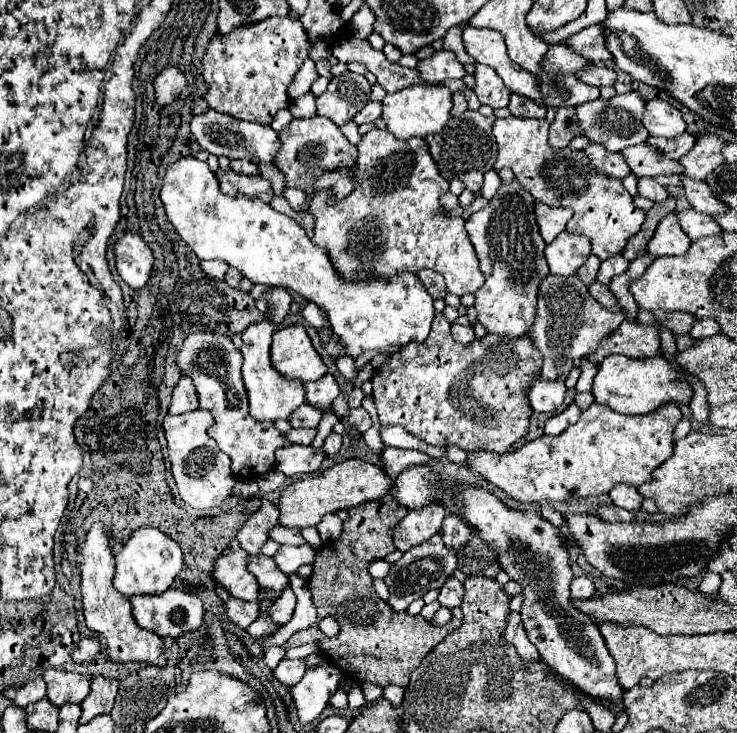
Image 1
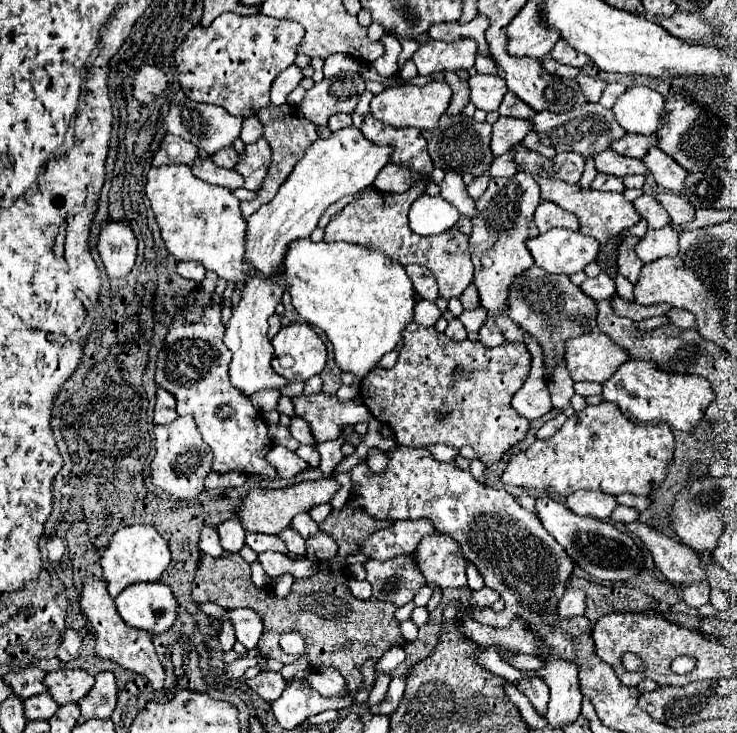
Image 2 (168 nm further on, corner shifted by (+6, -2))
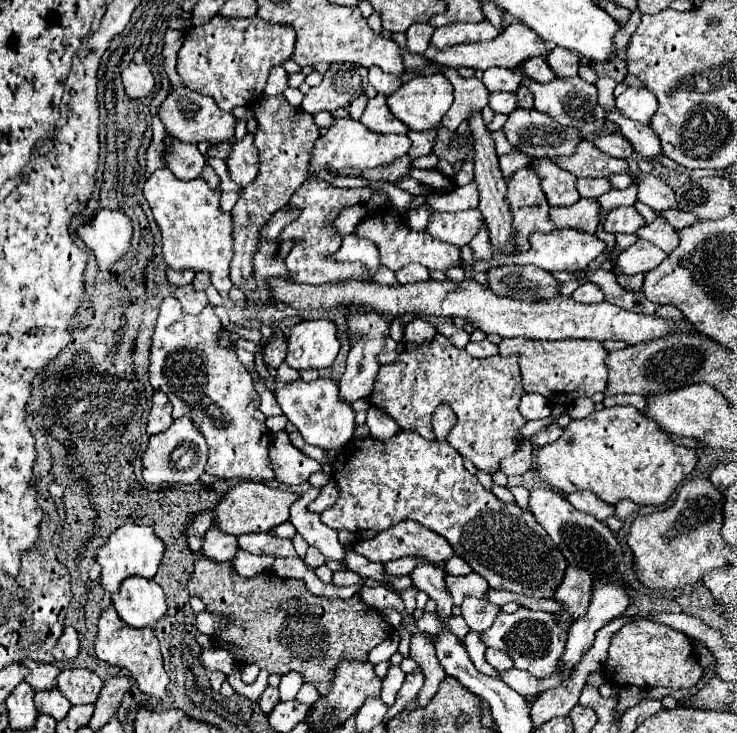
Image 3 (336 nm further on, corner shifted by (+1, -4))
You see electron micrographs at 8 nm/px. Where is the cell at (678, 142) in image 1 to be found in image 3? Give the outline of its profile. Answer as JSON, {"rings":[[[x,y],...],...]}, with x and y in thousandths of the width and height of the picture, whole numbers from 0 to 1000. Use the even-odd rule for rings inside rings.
{"rings":[[[833,181],[833,184],[822,184],[822,187],[809,187],[806,190],[806,198],[830,211],[830,214],[839,214],[839,217],[852,217],[858,211],[858,198],[841,184],[841,181]]]}

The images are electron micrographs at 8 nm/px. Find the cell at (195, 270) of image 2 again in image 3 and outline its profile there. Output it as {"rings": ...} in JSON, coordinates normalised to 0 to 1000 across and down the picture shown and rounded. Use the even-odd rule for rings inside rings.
{"rings":[[[225,367],[225,381],[239,389],[239,392],[247,392],[247,389],[258,389],[261,381],[263,381],[263,370],[255,370],[255,367],[244,367],[244,370],[236,370],[236,367]]]}

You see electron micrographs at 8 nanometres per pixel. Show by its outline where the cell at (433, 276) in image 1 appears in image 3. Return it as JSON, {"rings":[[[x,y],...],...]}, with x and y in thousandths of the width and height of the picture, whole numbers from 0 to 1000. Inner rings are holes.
{"rings":[[[556,359],[551,364],[545,364],[543,370],[535,372],[537,375],[537,383],[551,389],[551,386],[567,386],[567,383],[581,383],[583,381],[583,372],[575,362],[567,362],[567,359]]]}

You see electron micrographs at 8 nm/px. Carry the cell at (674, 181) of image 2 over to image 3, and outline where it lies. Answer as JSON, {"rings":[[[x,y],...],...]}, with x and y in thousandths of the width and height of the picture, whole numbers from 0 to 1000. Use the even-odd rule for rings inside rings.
{"rings":[[[836,146],[825,151],[825,162],[830,168],[836,168],[844,187],[858,192],[858,201],[866,211],[879,214],[879,217],[896,211],[896,192],[882,173],[874,173],[871,168],[863,168],[863,165],[841,157],[841,151]]]}

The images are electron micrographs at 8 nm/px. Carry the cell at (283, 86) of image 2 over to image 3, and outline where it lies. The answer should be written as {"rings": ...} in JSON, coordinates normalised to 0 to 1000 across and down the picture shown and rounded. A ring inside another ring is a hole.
{"rings":[[[372,91],[369,102],[364,102],[364,113],[358,116],[358,127],[361,130],[383,130],[388,119],[391,119],[388,97],[383,91]]]}

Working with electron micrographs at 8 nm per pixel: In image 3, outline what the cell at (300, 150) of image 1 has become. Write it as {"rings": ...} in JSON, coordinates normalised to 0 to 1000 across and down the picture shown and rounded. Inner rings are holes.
{"rings":[[[334,181],[331,190],[315,195],[315,211],[307,217],[312,244],[331,258],[350,236],[350,206],[345,201],[345,184]]]}

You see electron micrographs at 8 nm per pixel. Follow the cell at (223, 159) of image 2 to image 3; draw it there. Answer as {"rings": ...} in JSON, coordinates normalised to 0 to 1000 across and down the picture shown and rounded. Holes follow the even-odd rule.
{"rings":[[[296,195],[296,198],[288,198],[280,209],[280,214],[296,214],[296,217],[309,217],[312,211],[312,203],[315,203],[315,195]]]}

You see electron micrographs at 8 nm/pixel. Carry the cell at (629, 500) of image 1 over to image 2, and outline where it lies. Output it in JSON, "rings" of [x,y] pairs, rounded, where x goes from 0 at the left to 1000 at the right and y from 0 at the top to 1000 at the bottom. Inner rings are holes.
{"rings":[[[780,670],[769,678],[769,689],[783,703],[802,703],[810,708],[824,708],[840,686],[837,686],[837,678],[826,673]]]}

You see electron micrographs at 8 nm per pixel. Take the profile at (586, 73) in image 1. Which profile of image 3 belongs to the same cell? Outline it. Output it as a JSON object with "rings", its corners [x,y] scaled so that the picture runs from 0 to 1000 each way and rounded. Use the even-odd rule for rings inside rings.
{"rings":[[[722,78],[714,80],[711,89],[706,89],[706,100],[711,97],[714,105],[719,105],[727,113],[746,113],[752,108],[752,100],[746,94],[746,89],[741,86],[738,78]]]}

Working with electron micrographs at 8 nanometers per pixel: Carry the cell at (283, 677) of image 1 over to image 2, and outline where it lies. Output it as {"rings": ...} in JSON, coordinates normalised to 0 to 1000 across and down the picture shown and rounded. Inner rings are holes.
{"rings":[[[357,915],[351,918],[346,926],[338,926],[332,929],[343,943],[351,945],[351,951],[357,951],[360,956],[370,959],[389,937],[387,926],[381,918],[373,918],[373,915]]]}

